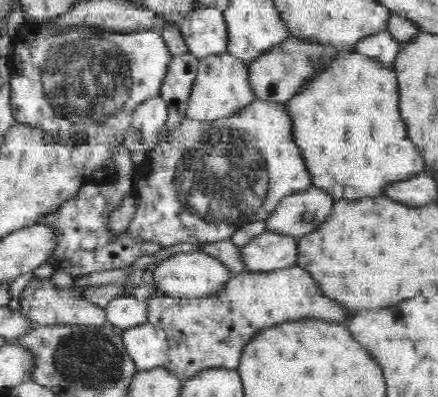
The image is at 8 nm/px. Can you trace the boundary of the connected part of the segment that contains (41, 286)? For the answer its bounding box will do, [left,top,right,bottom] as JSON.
[21,278,107,325]

